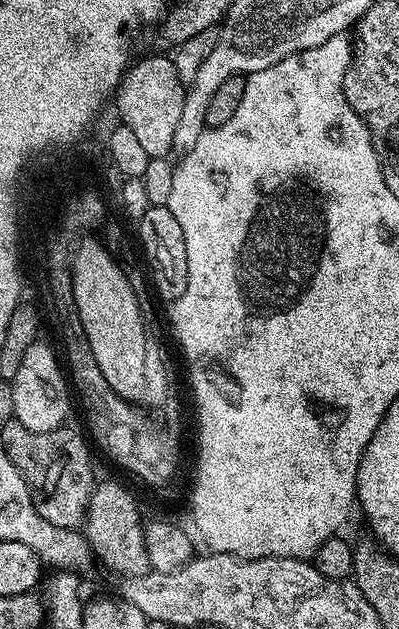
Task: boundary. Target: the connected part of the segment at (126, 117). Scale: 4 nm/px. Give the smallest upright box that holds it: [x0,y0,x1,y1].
[119,56,187,157]

